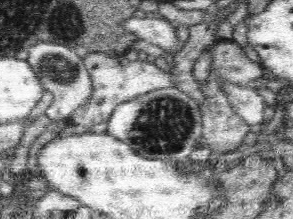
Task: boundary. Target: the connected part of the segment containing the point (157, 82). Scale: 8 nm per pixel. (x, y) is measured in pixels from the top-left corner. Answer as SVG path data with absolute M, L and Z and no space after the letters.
M89 52L83 63L91 76L93 89L87 101L72 112L67 121L72 124L82 124L82 126L96 126L107 122L112 111L122 102L128 102L133 97L149 93L151 90L174 86L174 80L168 70L156 67L154 63L145 61L130 61L124 56L110 57L103 52Z

